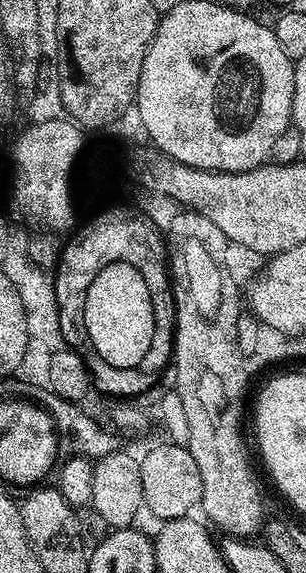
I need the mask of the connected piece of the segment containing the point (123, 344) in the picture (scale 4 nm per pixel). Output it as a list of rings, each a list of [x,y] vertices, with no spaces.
[[[116,262],[115,264],[107,264],[107,268],[103,268],[91,281],[91,286],[87,288],[86,294],[86,308],[85,308],[85,324],[86,324],[86,336],[88,343],[92,347],[94,353],[98,354],[111,368],[121,368],[135,370],[138,369],[144,363],[147,356],[147,348],[151,348],[151,336],[155,336],[155,324],[158,322],[158,315],[153,315],[155,311],[155,305],[152,300],[148,299],[148,295],[145,295],[144,282],[141,279],[139,271],[126,262]]]

